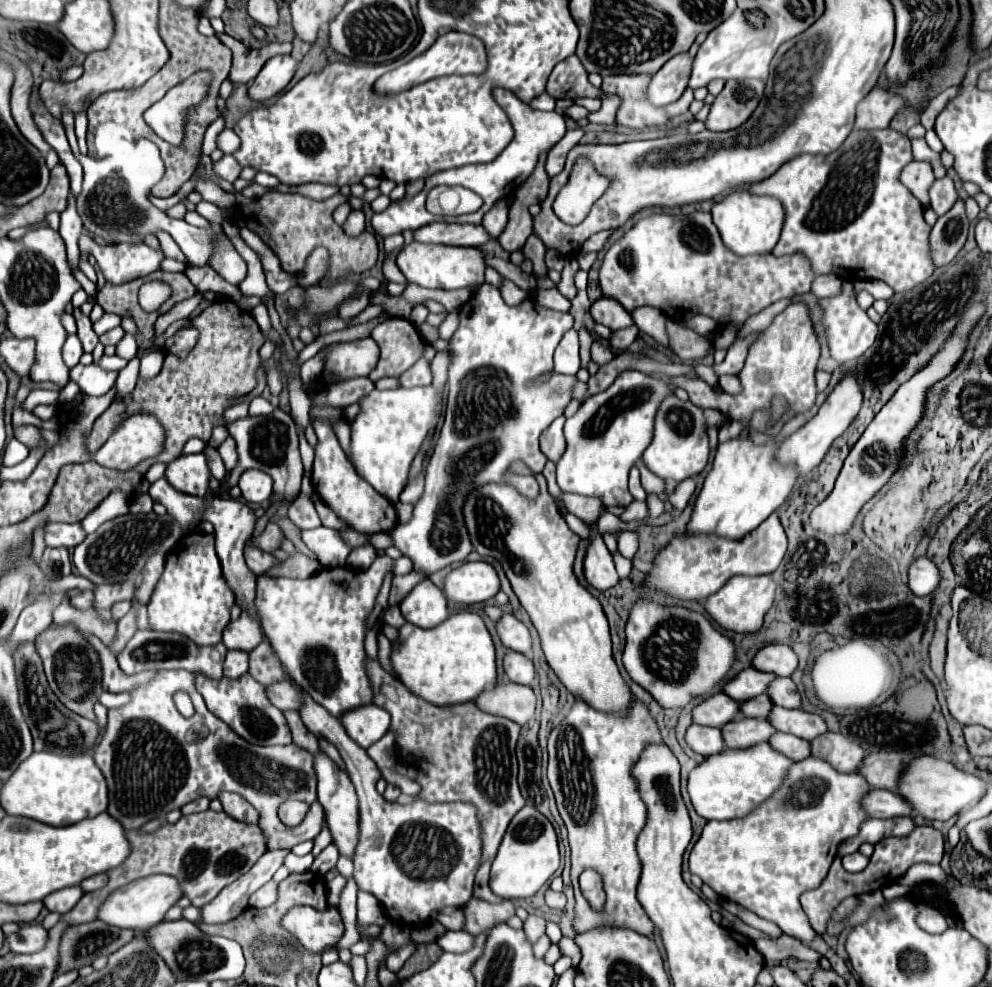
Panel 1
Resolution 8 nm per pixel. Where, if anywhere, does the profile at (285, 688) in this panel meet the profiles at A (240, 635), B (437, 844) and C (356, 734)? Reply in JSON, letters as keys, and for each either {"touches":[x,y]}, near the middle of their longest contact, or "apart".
{"A":"apart","B":{"touches":[302,700]},"C":"apart"}

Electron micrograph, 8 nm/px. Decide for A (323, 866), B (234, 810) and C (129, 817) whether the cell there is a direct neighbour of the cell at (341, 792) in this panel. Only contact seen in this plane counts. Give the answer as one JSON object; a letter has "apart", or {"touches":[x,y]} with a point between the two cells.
{"A":{"touches":[337,847]},"B":"apart","C":{"touches":[316,792]}}

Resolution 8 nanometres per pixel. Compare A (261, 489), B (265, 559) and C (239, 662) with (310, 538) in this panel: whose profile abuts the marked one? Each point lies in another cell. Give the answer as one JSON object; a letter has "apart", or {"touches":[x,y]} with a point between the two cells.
{"A":"apart","B":"apart","C":"apart"}

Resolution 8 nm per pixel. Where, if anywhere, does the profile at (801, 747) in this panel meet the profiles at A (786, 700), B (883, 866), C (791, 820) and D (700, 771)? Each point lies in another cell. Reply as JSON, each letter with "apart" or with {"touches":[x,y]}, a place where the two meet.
{"A":"apart","B":"apart","C":{"touches":[801,759]},"D":{"touches":[779,752]}}

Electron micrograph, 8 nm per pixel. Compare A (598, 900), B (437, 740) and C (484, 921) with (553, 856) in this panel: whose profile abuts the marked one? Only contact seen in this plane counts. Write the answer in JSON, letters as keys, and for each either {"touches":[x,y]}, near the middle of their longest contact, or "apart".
{"A":"apart","B":{"touches":[505,831]},"C":{"touches":[508,899]}}

